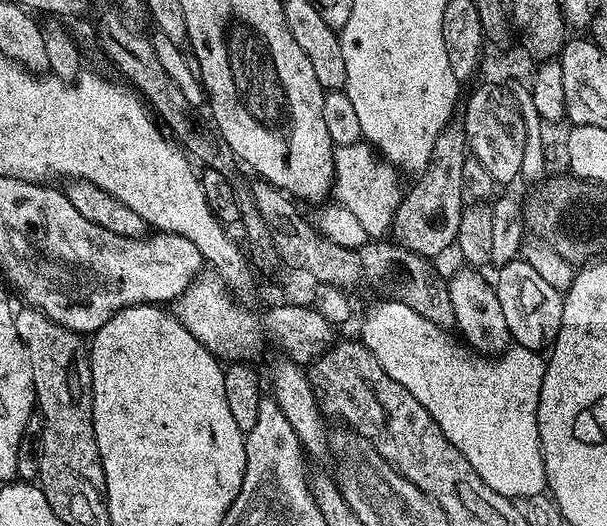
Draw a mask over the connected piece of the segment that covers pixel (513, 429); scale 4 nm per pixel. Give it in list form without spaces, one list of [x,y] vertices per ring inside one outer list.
[[[385,299],[382,302],[374,307],[373,313],[366,315],[359,334],[361,344],[375,355],[379,367],[427,407],[439,431],[443,431],[448,441],[469,460],[471,467],[475,467],[475,475],[479,475],[491,491],[499,491],[499,495],[510,499],[544,494],[547,482],[539,439],[539,395],[543,391],[546,358],[519,344],[514,344],[499,359],[482,357],[466,348],[460,340],[452,341],[446,330],[423,319],[423,315],[411,311],[401,301]]]

